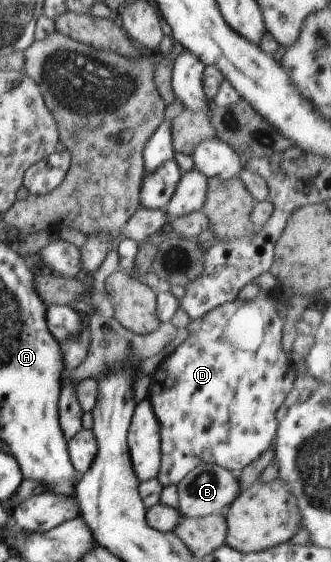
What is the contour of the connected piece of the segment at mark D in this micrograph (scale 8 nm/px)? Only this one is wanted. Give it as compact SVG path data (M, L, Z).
M273 294L243 301L238 297L215 307L203 319L191 320L189 337L151 375L148 399L159 421L161 463L156 477L162 486L178 485L199 464L215 463L238 474L274 445L277 409L292 392L296 379L283 350L283 323Z

